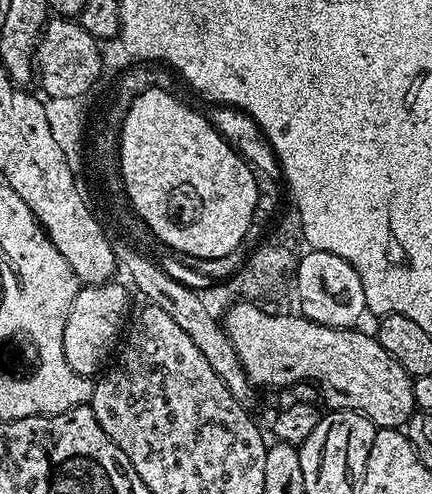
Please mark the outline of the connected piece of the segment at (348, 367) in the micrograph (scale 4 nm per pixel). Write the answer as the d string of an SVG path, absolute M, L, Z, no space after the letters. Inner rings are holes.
M244 299L236 302L223 313L223 324L228 344L233 345L233 353L245 372L244 380L254 387L270 385L273 389L281 389L284 385L293 385L296 381L317 381L330 410L354 409L363 413L368 421L379 424L379 377L410 377L387 351L377 342L376 336L360 333L360 328L336 329L321 326L311 319L293 313L268 313L268 308Z

